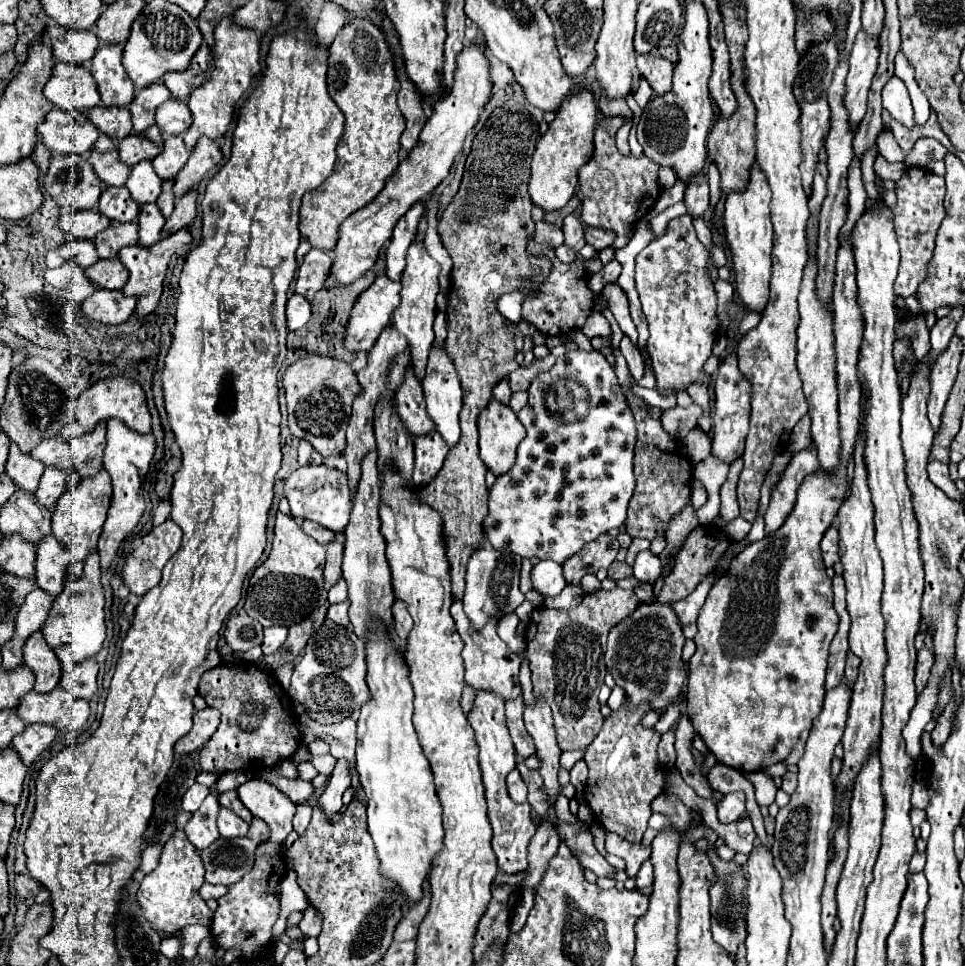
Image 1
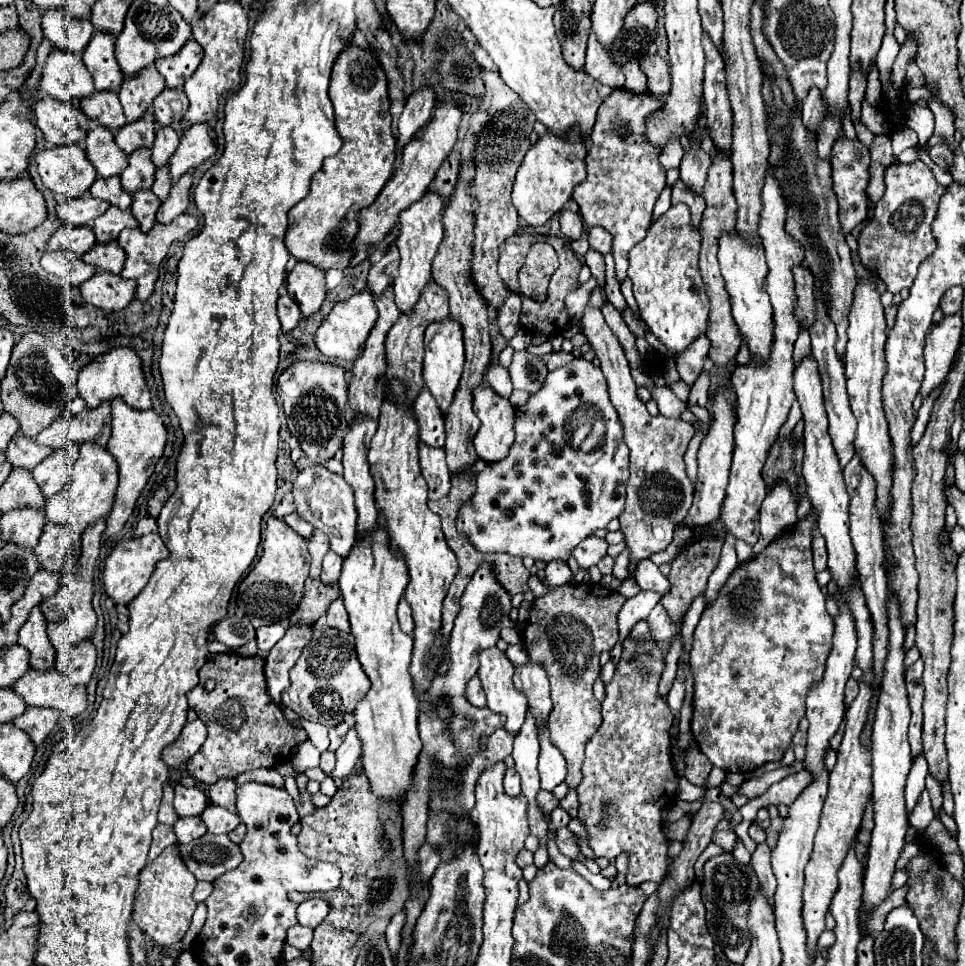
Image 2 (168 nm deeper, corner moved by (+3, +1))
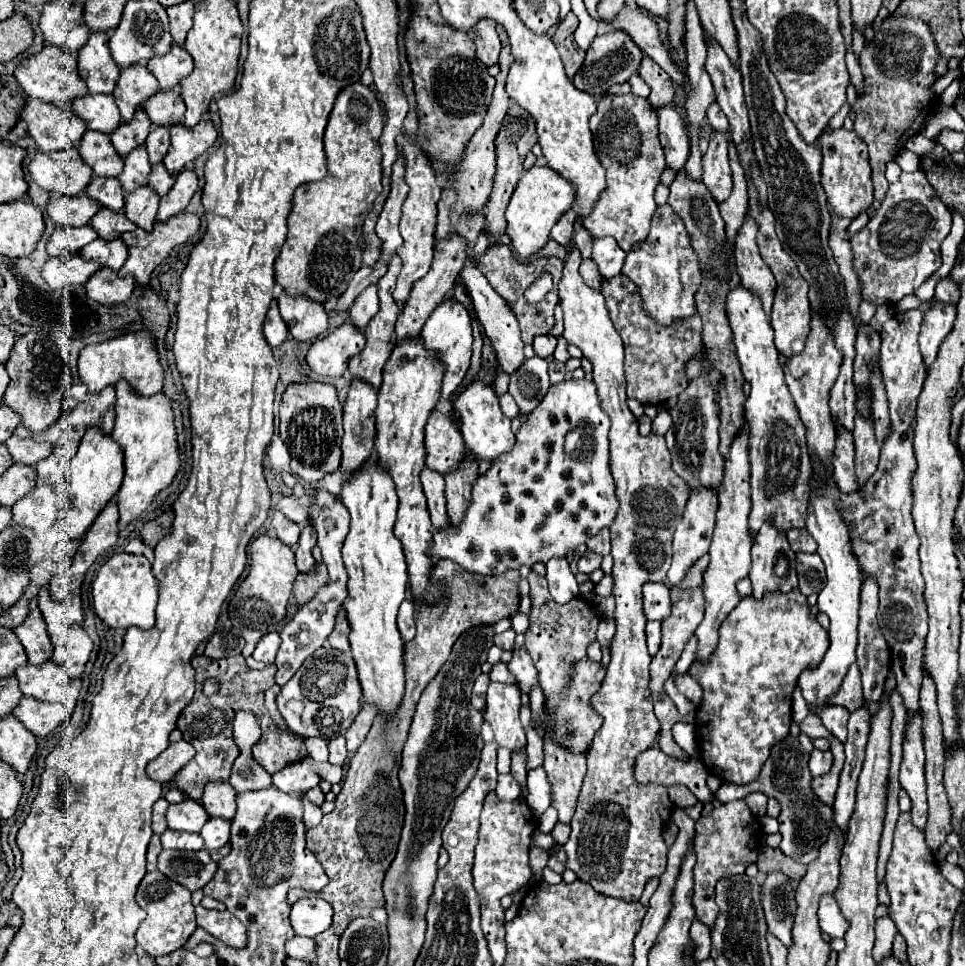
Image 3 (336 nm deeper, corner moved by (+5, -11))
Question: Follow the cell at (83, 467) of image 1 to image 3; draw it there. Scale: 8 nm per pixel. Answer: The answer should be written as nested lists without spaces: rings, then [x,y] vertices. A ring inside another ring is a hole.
[[[106,386],[98,394],[88,392],[82,398],[82,402],[78,402],[70,412],[70,420],[74,428],[86,430],[90,426],[98,426],[104,434],[110,434],[114,428],[114,416],[116,416],[114,402],[116,402],[114,386]]]

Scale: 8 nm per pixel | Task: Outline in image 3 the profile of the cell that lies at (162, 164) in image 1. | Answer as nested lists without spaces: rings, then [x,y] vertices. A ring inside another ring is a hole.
[[[154,126],[146,138],[146,150],[150,154],[150,164],[158,164],[170,148],[170,134],[166,126]]]

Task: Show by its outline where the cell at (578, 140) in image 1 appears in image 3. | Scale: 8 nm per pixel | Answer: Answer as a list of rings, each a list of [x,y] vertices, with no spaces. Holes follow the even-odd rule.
[[[532,166],[530,170],[526,170],[506,208],[506,234],[510,236],[516,254],[520,254],[522,258],[536,254],[548,242],[550,230],[558,222],[558,216],[562,216],[562,212],[566,212],[572,202],[574,188],[570,188],[570,182],[558,176],[558,172],[548,166]]]

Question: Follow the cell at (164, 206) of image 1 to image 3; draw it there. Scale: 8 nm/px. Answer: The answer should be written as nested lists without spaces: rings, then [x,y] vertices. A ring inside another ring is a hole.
[[[162,162],[154,164],[152,172],[148,176],[148,186],[154,188],[158,192],[158,196],[166,196],[166,192],[172,188],[172,184],[174,184],[174,178],[170,172],[166,172],[164,164]]]

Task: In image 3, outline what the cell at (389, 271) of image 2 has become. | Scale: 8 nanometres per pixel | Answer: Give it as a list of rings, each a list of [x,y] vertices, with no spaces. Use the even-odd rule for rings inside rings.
[[[376,286],[366,288],[358,300],[354,302],[354,306],[350,308],[350,322],[364,330],[364,326],[368,324],[368,320],[378,312],[378,294],[376,294]]]

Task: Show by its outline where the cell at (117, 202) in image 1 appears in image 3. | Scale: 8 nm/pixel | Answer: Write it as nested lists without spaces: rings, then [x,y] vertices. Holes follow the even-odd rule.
[[[94,176],[92,182],[86,186],[86,194],[114,212],[120,212],[124,208],[124,190],[118,178]]]

